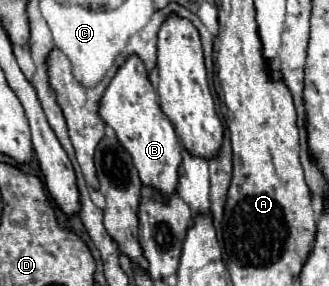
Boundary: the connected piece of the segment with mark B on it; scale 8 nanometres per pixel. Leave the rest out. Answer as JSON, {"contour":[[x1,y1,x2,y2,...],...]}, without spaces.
{"contour":[[131,54,111,78,99,102,99,116,115,130,119,142,131,154,141,182,159,188,163,196,171,194,177,188,177,168,181,164,183,146,175,134,171,120,163,114,155,88,149,82,147,68,137,54]]}

